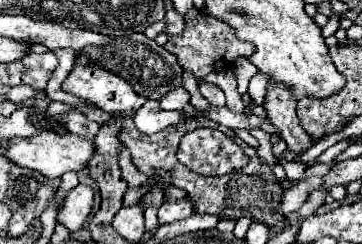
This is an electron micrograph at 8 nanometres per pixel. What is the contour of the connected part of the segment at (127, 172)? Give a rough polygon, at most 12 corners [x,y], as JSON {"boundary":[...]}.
{"boundary":[[126,147],[118,152],[119,166],[129,187],[150,183],[132,163]]}

